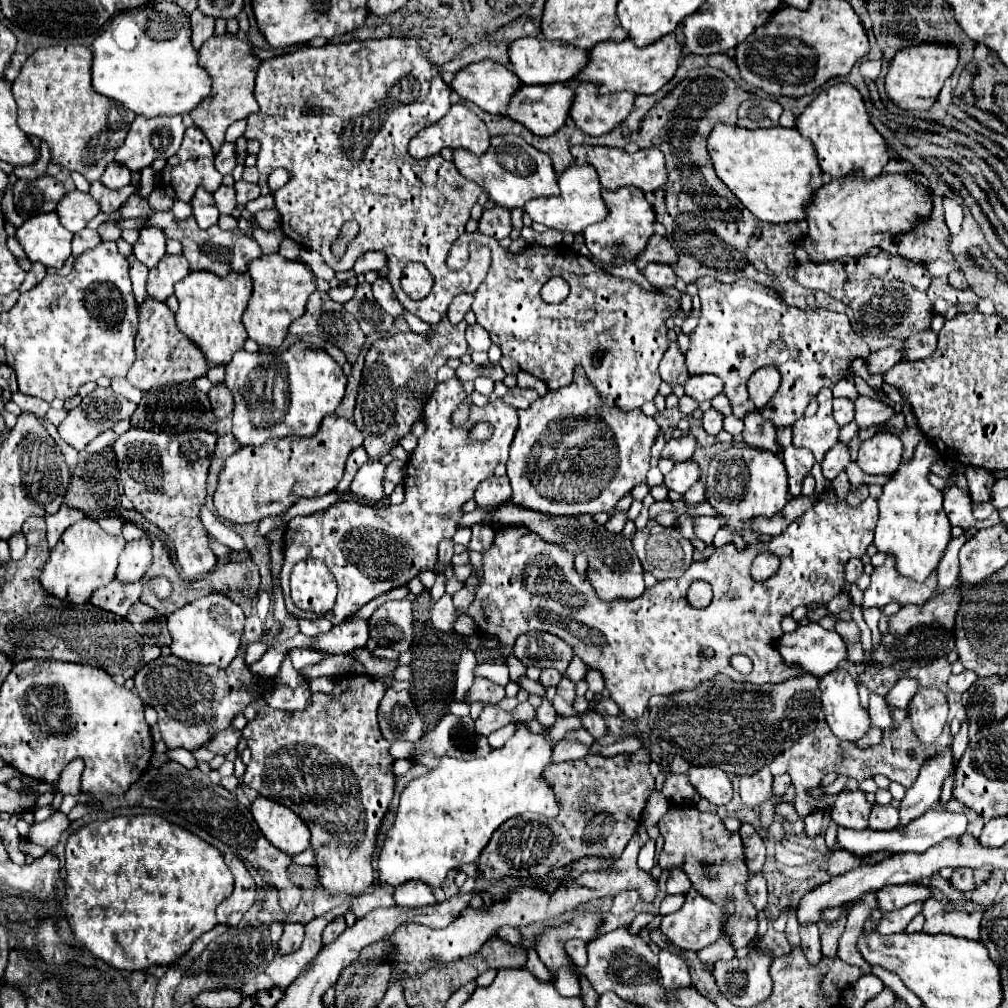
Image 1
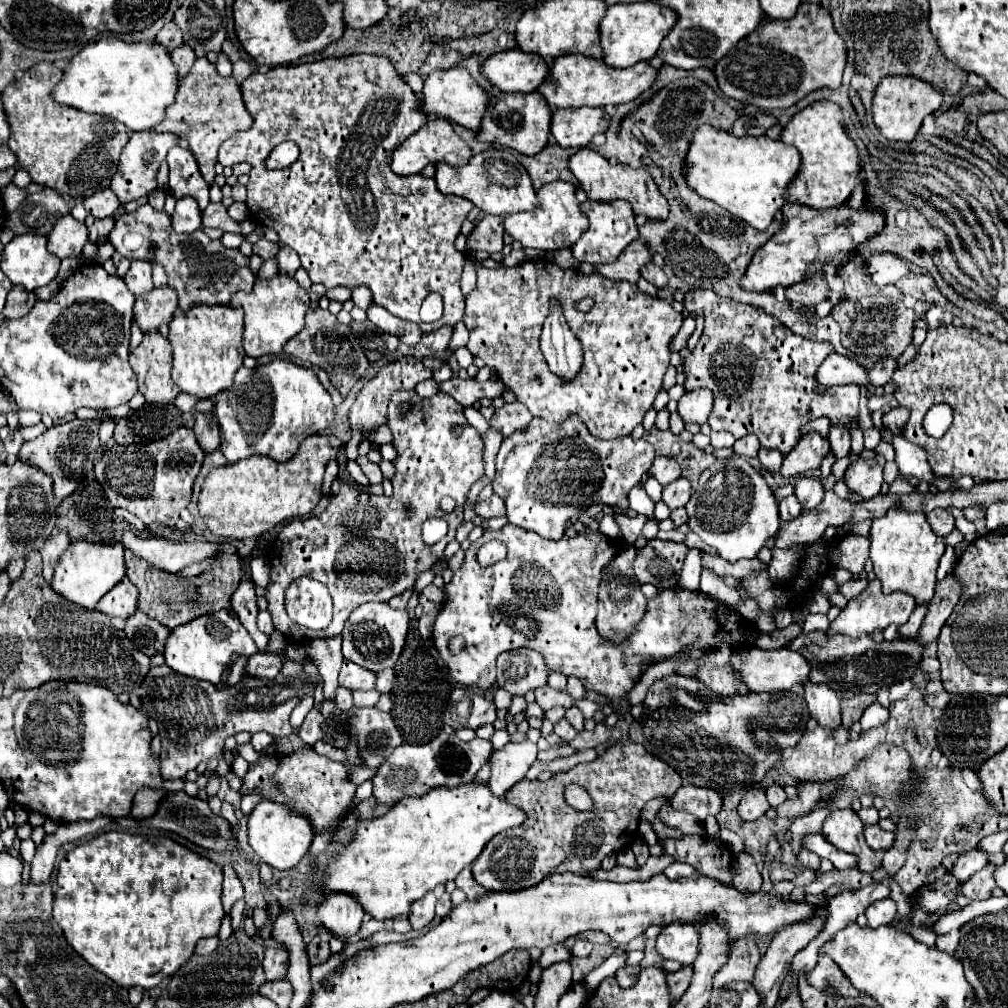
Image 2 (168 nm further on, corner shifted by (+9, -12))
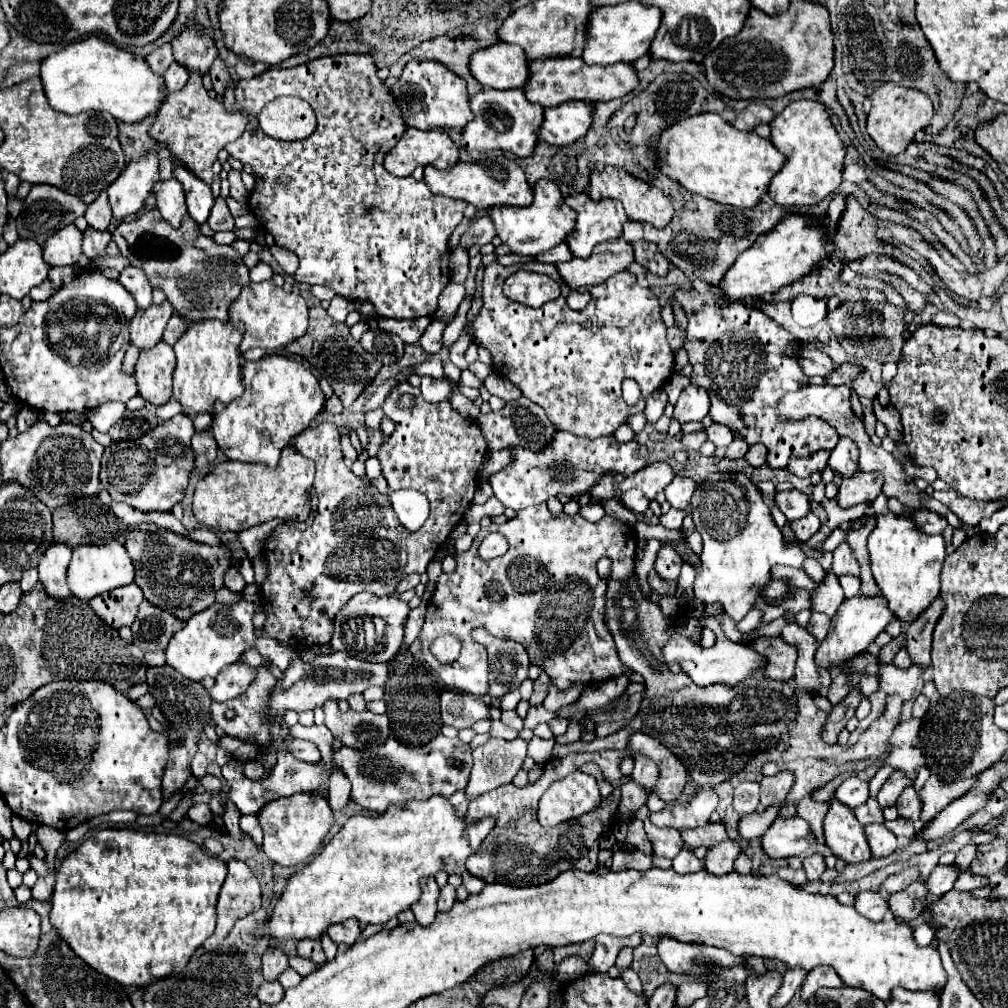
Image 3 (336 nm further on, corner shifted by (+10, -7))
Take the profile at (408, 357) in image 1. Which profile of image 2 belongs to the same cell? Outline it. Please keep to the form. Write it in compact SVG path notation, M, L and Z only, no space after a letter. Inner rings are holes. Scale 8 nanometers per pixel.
M404 357L400 361L394 361L386 367L382 367L378 371L378 375L368 381L364 385L364 389L358 393L352 409L350 409L350 425L352 427L360 427L362 433L370 433L372 429L376 429L378 425L384 425L386 423L386 405L388 405L388 399L394 391L398 389L414 389L414 385L418 381L424 381L424 379L430 379L432 377L432 371L426 369L426 367L420 367L420 361L414 359L414 357Z

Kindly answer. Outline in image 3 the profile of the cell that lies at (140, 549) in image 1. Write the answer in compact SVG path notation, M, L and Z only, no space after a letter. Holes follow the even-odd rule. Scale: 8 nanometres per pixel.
M137 584L121 586L121 588L115 588L113 592L105 592L89 600L97 616L103 622L107 622L111 628L131 626L141 602L143 602L143 592L141 588L137 588Z

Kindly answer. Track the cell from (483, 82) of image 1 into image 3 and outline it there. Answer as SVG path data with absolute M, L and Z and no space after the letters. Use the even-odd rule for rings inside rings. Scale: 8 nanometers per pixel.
M413 60L405 66L399 82L391 88L397 104L403 110L403 118L409 126L415 128L463 128L473 120L473 112L469 108L469 94L465 88L465 80L455 72L449 72L445 64L433 60Z

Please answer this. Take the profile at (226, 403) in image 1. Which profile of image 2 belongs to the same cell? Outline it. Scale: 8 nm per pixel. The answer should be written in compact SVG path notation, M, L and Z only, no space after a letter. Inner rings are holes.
M196 413L194 415L194 433L204 453L212 453L220 447L220 433L218 423L214 421L212 413Z

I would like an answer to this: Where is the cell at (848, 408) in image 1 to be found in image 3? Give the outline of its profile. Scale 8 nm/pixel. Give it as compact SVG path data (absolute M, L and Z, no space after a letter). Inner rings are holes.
M847 436L839 440L839 444L831 450L831 458L829 458L829 466L837 472L841 472L843 476L851 476L857 470L857 446L853 440L849 440Z

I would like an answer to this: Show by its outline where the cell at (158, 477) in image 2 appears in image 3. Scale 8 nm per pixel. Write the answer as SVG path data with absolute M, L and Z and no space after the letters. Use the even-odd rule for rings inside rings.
M177 414L141 438L115 440L109 448L105 448L99 478L113 502L125 502L141 512L169 512L177 502L181 502L189 484L189 476L195 468L191 450L193 432L193 420L189 420L189 416Z

